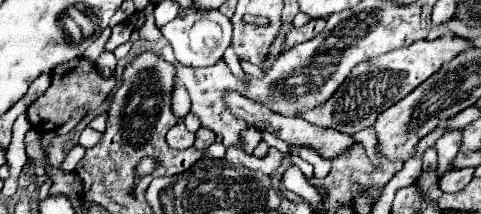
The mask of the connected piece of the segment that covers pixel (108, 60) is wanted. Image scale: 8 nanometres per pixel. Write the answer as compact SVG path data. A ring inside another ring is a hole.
M103 52L95 61L96 69L105 78L111 77L115 73L117 59L112 52Z

